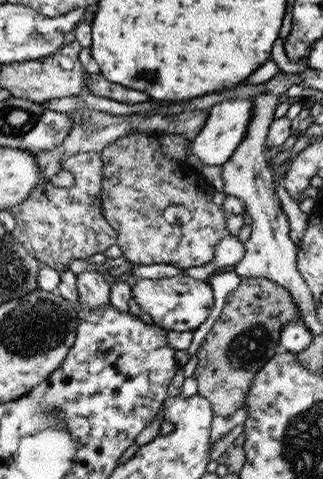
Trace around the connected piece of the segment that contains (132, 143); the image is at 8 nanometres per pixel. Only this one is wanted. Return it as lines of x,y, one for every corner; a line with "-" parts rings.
131,132
128,136
118,138
116,142
109,144
103,151
99,153
102,156
103,164
103,180
101,180
101,192
102,196
102,213
105,217
105,221
111,225
115,230
117,230
117,245
122,250
122,255
125,257
127,262
135,263
138,265
149,265
149,264
171,264
177,266
178,268
189,269
193,267
204,266
209,262
213,261
215,257
215,245
221,242
221,238
225,237
225,232
228,232
226,228
226,222
229,220
229,217
222,210
221,206
217,206
214,202
211,202
211,194
207,194
207,186
213,188
207,179
203,178
201,171
197,172
197,176
201,176
201,182
195,182
193,184
193,217
183,226
173,225
167,222
163,217
163,212
165,211
165,206
177,205
177,200
175,198
187,198
187,190
185,190
185,180
179,180
179,176
185,176
185,172
181,172
181,166
179,162
169,159
167,155
162,152
160,148
160,141
157,136
152,134
145,134
142,132

